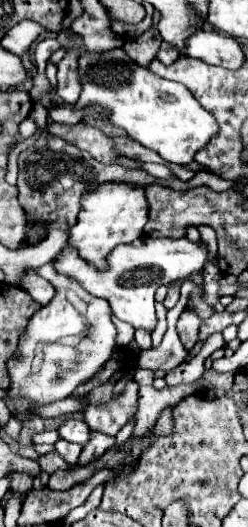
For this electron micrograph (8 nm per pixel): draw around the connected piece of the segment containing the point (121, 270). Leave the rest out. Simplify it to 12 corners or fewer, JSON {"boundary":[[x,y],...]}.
{"boundary":[[141,236],[107,268],[69,244],[55,272],[133,328],[153,330],[155,290],[201,270],[207,246]]}

